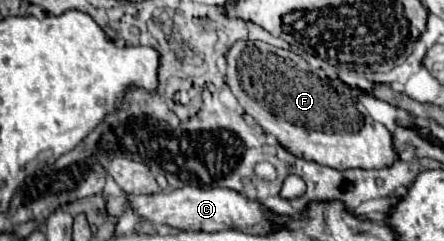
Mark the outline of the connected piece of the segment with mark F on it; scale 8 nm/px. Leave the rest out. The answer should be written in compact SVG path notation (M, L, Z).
M240 40L228 50L226 62L226 84L244 112L290 154L336 170L386 168L394 164L396 150L392 132L384 124L372 120L346 86L342 86L342 100L332 100L336 88L330 86L330 80L318 78L298 54L284 52L264 42Z

